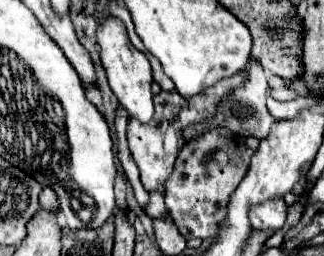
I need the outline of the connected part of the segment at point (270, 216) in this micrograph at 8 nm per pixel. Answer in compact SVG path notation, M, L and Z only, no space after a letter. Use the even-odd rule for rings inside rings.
M277 197L277 201L269 201L265 205L257 205L257 209L249 209L249 221L253 221L255 229L281 229L285 225L287 217L287 205L283 199Z

